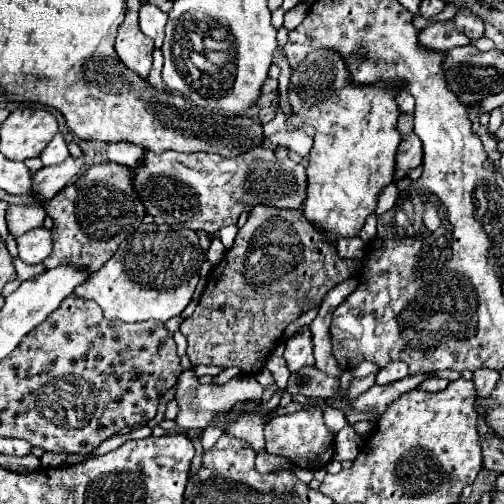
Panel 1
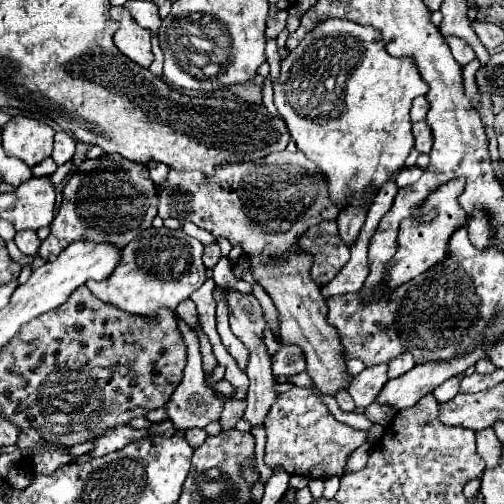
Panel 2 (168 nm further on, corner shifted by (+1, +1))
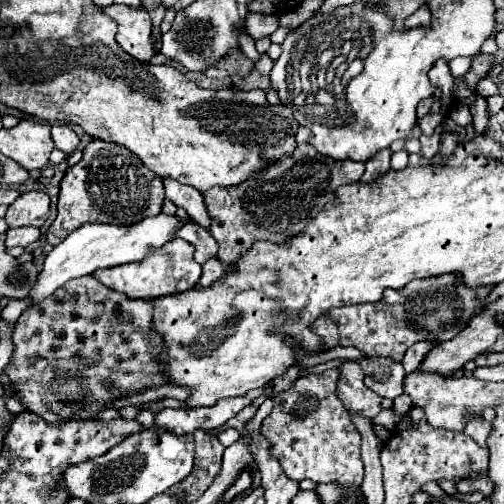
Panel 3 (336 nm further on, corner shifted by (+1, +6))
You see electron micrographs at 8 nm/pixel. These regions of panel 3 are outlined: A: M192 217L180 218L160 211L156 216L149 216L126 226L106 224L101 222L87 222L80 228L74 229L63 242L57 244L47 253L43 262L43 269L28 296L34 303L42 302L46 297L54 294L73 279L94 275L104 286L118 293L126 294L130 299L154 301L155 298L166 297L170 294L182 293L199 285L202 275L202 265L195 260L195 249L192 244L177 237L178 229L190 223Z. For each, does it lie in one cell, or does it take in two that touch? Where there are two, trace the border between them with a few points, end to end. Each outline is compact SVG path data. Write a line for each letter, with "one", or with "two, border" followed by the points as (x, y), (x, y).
A: two, border (176, 237), (158, 249), (151, 250), (139, 261), (112, 265), (98, 269), (92, 274)

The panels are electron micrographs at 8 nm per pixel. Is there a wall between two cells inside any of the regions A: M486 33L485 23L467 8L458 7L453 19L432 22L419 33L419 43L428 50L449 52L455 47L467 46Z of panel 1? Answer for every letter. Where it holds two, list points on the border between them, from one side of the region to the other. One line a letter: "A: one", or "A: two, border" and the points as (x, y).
A: two, border (453, 19), (453, 22), (472, 42)

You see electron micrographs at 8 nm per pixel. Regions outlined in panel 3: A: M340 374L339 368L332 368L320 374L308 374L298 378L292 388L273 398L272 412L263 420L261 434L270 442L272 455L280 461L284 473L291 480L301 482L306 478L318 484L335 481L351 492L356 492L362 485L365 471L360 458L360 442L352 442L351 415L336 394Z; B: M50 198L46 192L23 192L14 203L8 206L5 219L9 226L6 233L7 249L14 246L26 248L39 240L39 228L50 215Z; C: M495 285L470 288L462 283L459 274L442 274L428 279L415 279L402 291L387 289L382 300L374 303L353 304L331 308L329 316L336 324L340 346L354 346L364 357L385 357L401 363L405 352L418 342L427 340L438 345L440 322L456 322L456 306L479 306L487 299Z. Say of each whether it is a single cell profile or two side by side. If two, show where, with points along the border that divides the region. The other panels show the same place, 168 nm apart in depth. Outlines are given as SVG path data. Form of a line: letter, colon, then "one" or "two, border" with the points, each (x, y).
A: one
B: two, border (9, 228), (28, 225), (38, 228)
C: one

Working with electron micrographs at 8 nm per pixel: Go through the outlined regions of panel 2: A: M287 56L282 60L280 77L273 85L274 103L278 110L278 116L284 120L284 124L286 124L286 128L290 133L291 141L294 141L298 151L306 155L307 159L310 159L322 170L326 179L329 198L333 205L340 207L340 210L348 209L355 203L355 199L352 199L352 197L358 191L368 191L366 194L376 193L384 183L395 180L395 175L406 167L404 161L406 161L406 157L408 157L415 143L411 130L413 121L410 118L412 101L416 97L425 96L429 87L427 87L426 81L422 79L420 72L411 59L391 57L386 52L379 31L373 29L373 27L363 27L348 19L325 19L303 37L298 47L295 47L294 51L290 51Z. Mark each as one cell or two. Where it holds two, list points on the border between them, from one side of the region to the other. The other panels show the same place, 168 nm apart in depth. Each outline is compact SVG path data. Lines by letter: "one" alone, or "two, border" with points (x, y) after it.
A: one

